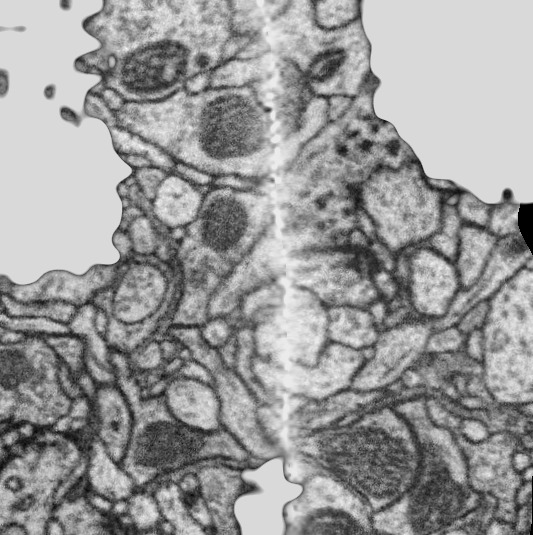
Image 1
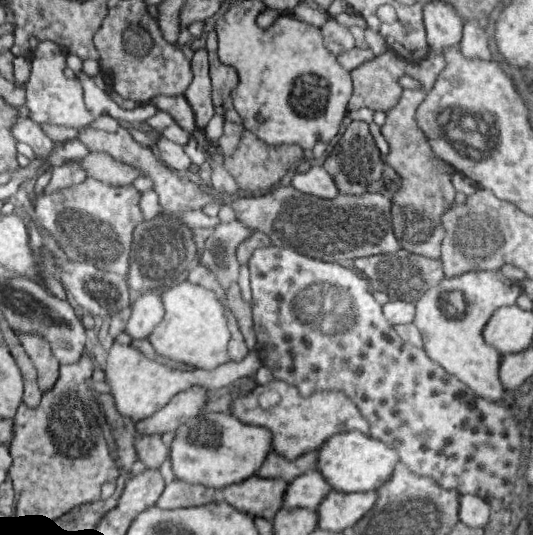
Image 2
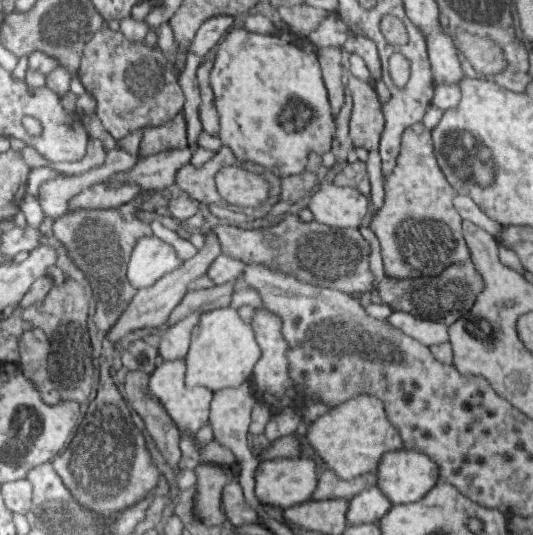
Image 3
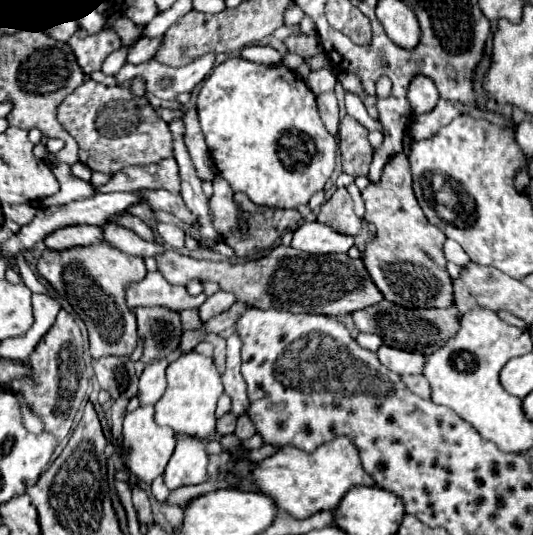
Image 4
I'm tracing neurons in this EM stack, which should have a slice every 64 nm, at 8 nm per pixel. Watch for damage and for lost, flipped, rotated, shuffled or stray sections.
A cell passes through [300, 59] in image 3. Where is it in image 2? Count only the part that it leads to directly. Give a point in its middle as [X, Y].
[291, 91]

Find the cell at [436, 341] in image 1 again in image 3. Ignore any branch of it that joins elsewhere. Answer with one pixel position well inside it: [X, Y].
[235, 507]

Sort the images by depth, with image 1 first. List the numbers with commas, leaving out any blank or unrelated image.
1, 3, 4, 2

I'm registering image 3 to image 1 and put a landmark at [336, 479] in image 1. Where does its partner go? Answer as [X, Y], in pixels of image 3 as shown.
[80, 420]

